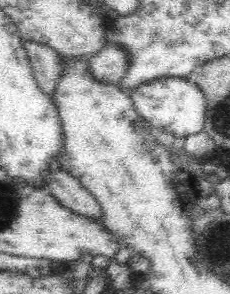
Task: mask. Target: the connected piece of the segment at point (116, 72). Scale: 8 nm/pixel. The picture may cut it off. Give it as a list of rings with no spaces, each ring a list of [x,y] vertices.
[[[106,43],[106,45],[95,56],[88,61],[88,68],[94,74],[96,80],[104,83],[117,84],[122,82],[128,69],[128,52],[126,48]]]

